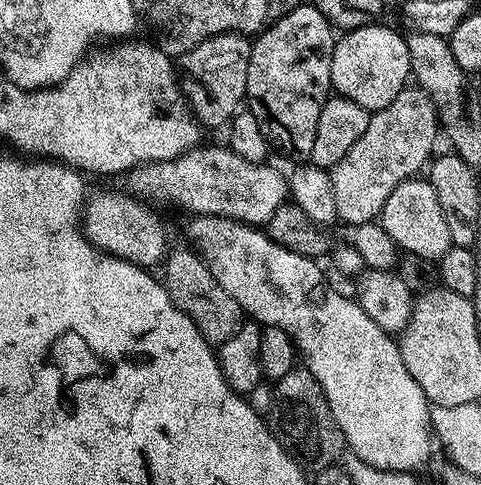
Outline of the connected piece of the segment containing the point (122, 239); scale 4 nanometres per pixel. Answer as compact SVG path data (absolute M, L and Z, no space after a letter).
M128 194L101 195L90 202L83 211L83 230L86 239L100 251L120 259L130 259L138 267L153 269L166 258L165 227L161 219L148 207L148 202L138 201Z

